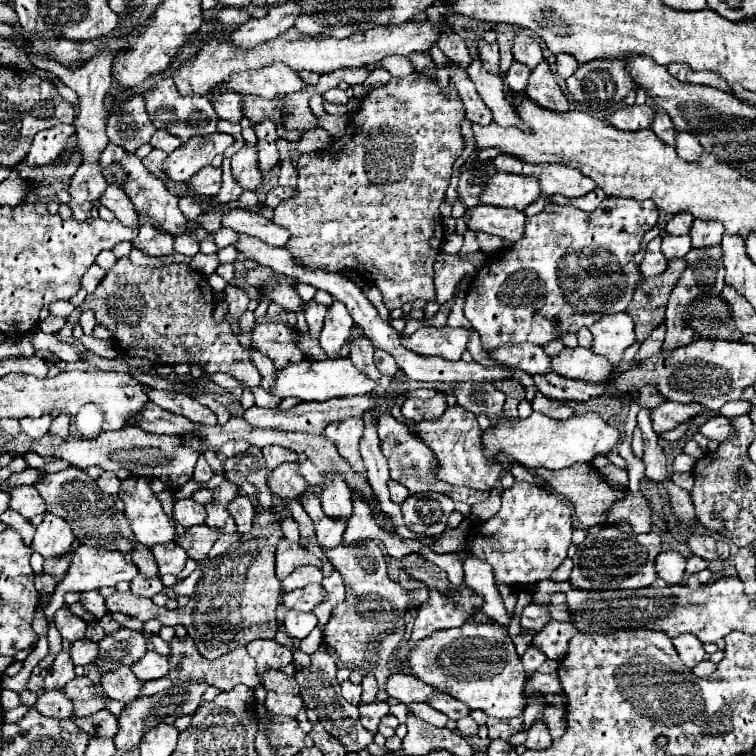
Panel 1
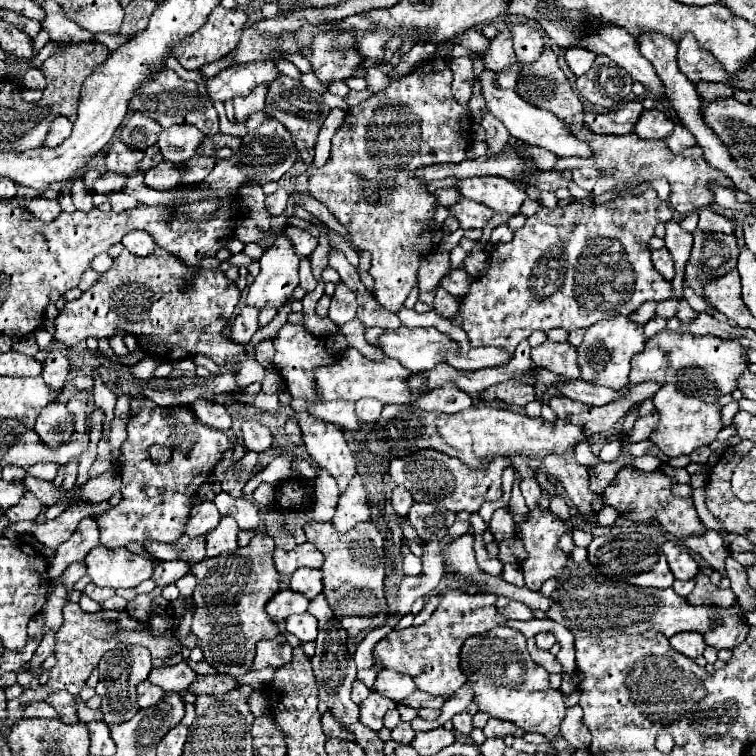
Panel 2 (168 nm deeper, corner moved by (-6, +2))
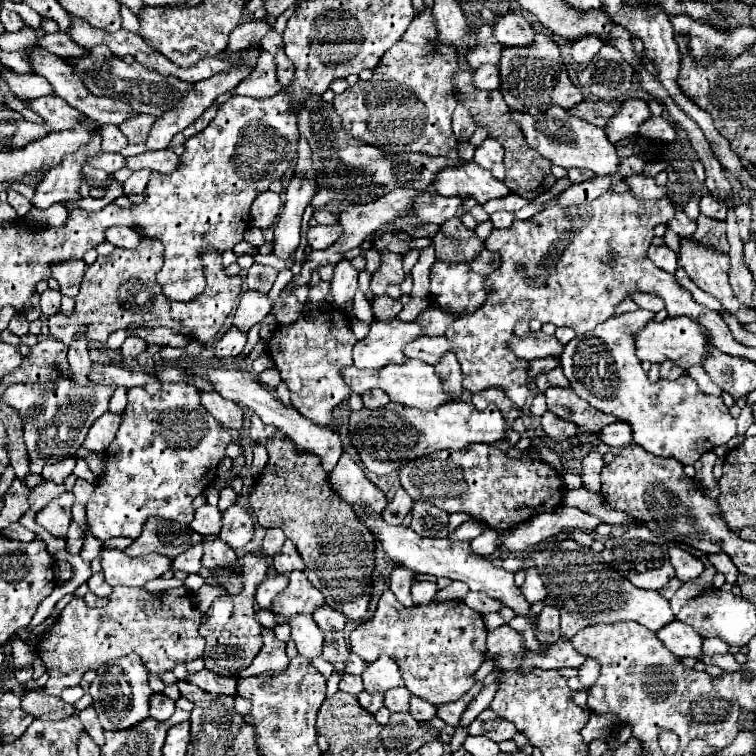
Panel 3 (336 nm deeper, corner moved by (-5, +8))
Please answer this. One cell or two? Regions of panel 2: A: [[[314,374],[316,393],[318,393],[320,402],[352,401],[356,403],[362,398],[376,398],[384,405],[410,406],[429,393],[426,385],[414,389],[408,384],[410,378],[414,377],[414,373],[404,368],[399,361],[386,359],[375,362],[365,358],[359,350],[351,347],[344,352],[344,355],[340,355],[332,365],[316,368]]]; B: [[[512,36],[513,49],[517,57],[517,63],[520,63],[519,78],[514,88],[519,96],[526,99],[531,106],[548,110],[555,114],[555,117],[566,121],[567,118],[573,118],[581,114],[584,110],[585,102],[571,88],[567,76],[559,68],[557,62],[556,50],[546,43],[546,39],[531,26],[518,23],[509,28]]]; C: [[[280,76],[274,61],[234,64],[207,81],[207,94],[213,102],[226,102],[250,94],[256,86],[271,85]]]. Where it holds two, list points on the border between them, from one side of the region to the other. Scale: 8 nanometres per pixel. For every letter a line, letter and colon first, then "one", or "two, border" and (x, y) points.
A: one
B: two, border (545, 42), (542, 50), (533, 61), (520, 64)
C: one

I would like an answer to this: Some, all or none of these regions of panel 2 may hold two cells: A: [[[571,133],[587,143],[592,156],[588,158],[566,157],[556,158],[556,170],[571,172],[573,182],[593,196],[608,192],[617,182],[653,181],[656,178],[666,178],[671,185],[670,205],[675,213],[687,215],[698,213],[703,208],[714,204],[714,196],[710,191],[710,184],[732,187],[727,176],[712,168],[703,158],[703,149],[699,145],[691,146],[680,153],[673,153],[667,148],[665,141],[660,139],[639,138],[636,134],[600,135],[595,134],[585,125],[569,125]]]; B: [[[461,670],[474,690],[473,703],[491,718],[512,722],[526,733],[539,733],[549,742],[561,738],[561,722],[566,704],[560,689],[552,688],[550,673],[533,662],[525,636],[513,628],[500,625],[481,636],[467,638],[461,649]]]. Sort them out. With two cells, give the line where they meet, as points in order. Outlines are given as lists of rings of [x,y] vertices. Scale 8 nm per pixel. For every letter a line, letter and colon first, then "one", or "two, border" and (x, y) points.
A: one
B: one

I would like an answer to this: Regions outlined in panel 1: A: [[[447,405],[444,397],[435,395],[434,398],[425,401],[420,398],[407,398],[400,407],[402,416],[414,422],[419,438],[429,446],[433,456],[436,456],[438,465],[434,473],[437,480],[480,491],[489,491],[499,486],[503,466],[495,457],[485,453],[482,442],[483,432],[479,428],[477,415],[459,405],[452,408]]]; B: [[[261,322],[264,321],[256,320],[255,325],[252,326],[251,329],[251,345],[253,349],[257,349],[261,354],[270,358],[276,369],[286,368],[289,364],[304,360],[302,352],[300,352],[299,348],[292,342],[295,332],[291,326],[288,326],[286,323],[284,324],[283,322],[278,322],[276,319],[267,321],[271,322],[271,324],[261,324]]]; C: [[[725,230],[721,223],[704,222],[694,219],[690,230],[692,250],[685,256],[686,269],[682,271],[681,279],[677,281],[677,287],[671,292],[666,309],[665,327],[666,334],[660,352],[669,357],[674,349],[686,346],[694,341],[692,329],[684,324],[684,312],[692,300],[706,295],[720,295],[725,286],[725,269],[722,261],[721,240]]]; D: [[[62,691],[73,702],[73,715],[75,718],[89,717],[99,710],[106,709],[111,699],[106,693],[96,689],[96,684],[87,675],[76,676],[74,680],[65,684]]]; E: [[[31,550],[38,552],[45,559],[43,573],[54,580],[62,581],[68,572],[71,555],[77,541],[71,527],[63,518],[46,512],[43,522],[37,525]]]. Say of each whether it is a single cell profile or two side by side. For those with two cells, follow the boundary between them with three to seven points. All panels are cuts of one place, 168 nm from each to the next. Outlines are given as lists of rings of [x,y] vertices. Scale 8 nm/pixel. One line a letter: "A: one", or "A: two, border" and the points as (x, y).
A: two, border (447, 406), (439, 416), (421, 419), (414, 423)
B: one
C: two, border (719, 245), (705, 247), (692, 249)
D: one
E: two, border (73, 549), (61, 557), (47, 557), (45, 559)

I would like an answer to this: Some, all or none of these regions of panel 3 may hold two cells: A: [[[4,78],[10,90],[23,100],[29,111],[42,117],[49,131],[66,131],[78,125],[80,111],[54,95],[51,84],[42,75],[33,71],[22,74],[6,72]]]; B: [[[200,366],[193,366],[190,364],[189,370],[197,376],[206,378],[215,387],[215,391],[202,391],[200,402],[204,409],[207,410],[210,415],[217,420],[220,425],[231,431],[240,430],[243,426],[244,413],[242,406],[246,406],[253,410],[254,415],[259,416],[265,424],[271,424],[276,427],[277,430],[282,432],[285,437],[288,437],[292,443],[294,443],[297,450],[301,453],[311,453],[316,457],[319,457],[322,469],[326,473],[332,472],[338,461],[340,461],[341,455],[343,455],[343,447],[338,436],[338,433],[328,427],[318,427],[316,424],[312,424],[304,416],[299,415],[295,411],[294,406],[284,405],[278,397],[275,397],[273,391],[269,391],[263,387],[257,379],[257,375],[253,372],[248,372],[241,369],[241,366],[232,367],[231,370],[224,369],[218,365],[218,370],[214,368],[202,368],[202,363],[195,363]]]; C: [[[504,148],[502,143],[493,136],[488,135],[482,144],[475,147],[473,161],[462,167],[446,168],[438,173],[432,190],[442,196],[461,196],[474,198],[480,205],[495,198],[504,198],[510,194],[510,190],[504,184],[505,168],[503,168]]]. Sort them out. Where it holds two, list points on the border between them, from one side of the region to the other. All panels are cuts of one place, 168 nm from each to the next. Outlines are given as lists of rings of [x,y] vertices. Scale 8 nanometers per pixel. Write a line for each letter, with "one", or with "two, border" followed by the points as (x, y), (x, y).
A: two, border (52, 93), (37, 97), (23, 100)
B: two, border (215, 391), (227, 399), (242, 405)
C: two, border (472, 161), (475, 161), (502, 181)

